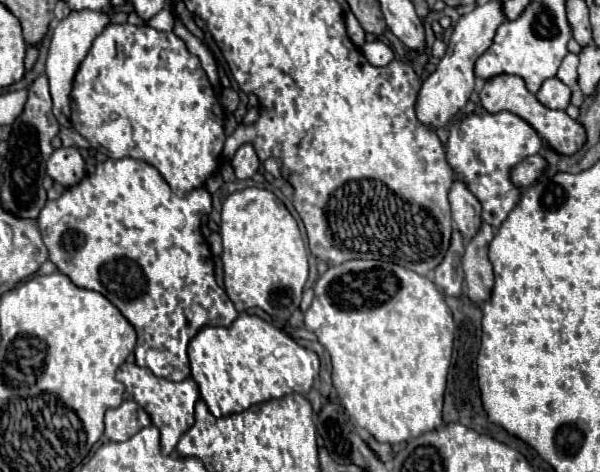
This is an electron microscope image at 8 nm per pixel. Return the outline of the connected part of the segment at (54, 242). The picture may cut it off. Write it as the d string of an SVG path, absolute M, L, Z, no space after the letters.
M124 157L98 163L94 173L68 187L58 199L48 201L38 217L38 229L48 247L50 261L68 275L74 285L98 291L110 299L138 333L134 351L136 363L140 367L146 365L156 377L170 381L184 381L190 377L186 347L202 327L230 325L238 317L234 303L214 279L212 253L200 231L202 215L210 211L212 199L206 189L196 189L178 197L152 165Z

